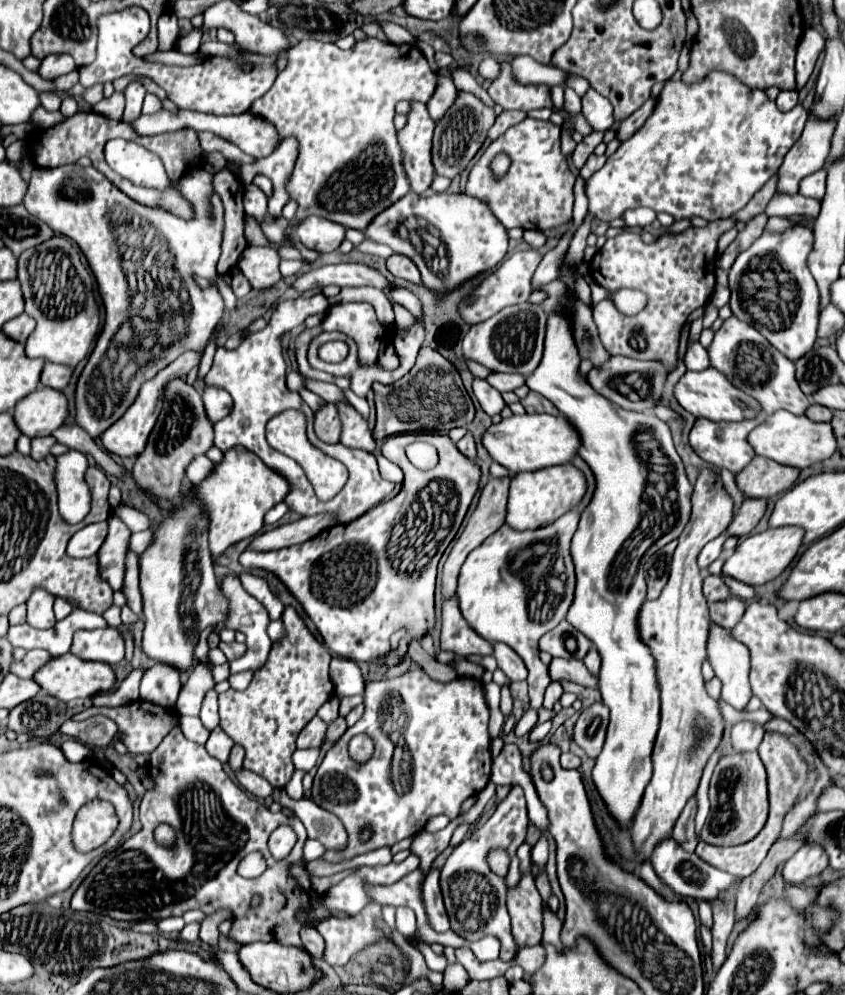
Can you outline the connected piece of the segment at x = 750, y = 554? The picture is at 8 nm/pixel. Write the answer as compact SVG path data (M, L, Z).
M779 527L779 529L767 529L763 533L749 535L737 545L735 553L725 561L723 573L747 585L765 585L767 581L779 577L789 567L789 563L795 559L801 547L801 541L803 541L801 527Z

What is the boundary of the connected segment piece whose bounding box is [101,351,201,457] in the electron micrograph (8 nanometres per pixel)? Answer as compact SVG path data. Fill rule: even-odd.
M187 351L183 353L181 357L177 357L173 363L169 363L165 369L161 369L153 379L149 379L147 383L143 383L135 403L125 411L125 415L119 419L119 423L113 423L103 435L101 435L101 441L103 441L103 447L111 453L111 455L119 455L119 457L131 457L131 455L139 455L143 449L145 449L145 443L147 443L147 437L151 433L151 429L155 427L157 423L157 417L163 409L163 387L171 381L171 379L177 379L177 377L183 377L185 373L189 373L197 363L199 363L199 353L195 351Z

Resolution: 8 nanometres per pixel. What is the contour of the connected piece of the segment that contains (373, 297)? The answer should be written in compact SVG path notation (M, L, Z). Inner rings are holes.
M345 287L345 289L339 291L339 295L329 297L327 301L329 301L329 305L349 303L349 301L367 301L377 311L377 317L379 317L383 327L387 327L395 319L387 293L383 293L379 289L373 289L373 287Z

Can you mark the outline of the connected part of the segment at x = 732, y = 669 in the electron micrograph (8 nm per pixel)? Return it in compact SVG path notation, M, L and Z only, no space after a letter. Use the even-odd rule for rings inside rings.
M715 623L709 625L707 641L707 659L715 671L715 677L721 679L721 699L743 711L751 699L749 687L749 651L731 637L729 629L723 629Z

